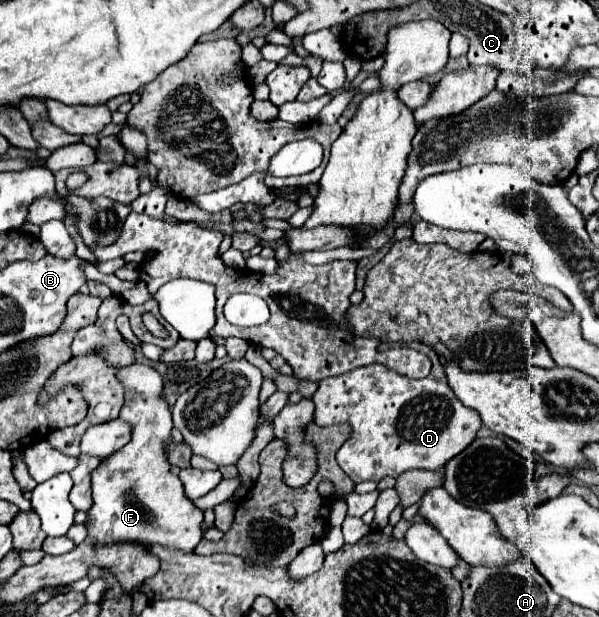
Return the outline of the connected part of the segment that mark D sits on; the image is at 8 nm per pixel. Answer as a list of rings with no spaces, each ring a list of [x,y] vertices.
[[[422,342],[404,346],[430,358],[432,370],[426,378],[414,380],[382,364],[370,364],[320,380],[312,396],[316,404],[314,422],[318,426],[348,424],[352,428],[350,438],[336,452],[336,462],[354,484],[364,480],[378,482],[384,476],[396,478],[406,470],[440,470],[476,438],[482,426],[478,414],[462,406],[450,390],[438,354]]]

